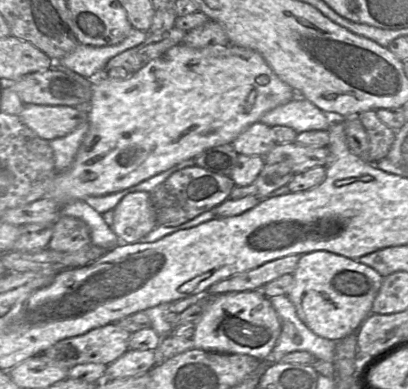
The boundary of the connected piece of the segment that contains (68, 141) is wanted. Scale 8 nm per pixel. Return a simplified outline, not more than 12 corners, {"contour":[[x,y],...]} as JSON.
{"contour":[[88,107],[71,133],[49,141],[56,172],[68,169],[89,128]]}

